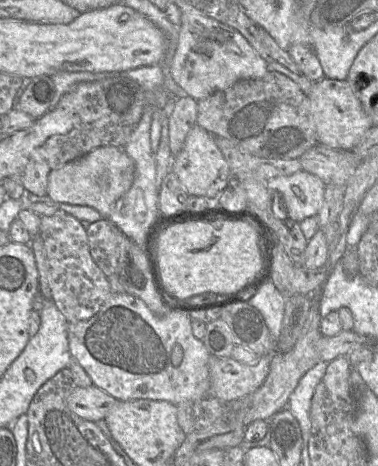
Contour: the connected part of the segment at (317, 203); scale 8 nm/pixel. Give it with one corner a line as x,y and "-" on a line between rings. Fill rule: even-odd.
300,170
289,176
278,176
266,185
280,196
288,217
298,223
317,216
322,208
326,185
309,172

